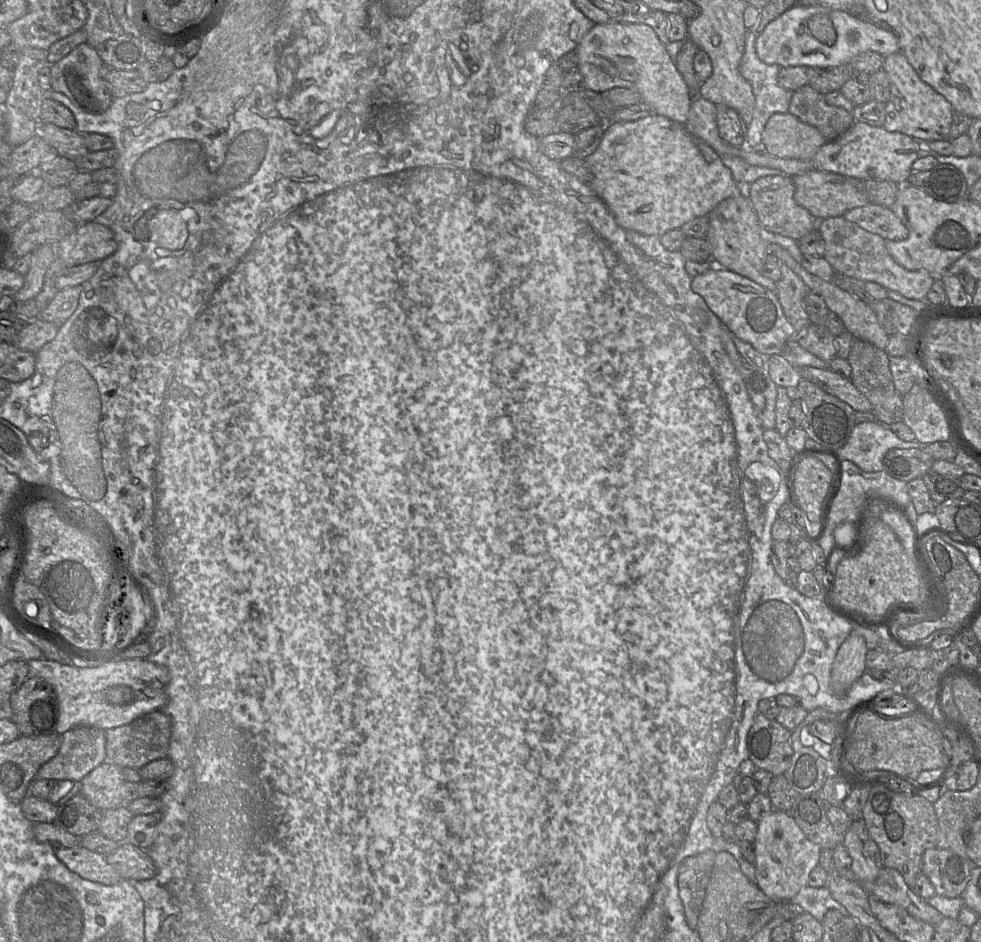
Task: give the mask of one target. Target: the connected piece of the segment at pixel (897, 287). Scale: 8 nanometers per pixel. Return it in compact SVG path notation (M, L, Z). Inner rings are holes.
M843 216L818 221L817 229L825 242L824 258L836 273L877 283L908 299L921 300L927 297L935 281L934 277L927 270L910 271L895 262L886 249L883 237L864 230Z

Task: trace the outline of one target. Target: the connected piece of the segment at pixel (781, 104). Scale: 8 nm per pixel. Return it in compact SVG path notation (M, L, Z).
M754 30L747 31L740 63L740 73L750 83L756 100L752 120L746 131L746 145L752 149L762 149L762 134L768 119L775 113L787 113L793 94L778 84L778 73L782 67L777 64L766 64L759 59L755 48L757 35Z

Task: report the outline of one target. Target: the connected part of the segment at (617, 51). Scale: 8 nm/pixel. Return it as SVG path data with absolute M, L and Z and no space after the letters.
M617 20L595 24L573 51L577 57L577 69L587 89L594 92L606 92L618 87L632 89L641 96L641 102L648 105L653 114L687 124L693 100L691 92L666 46L650 26Z

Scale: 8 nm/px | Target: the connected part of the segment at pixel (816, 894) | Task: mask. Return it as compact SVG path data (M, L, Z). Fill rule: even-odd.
M805 886L788 902L797 906L800 911L811 914L821 923L830 909L836 909L844 916L850 916L849 911L833 899L827 886L820 888Z

